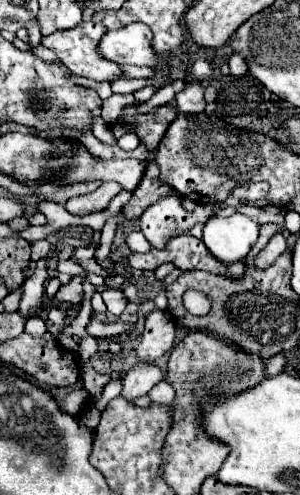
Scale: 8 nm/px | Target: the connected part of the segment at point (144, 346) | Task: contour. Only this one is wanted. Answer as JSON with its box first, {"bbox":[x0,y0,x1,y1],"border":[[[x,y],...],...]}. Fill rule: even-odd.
{"bbox":[136,309,176,363],"border":[[[154,309],[146,317],[144,335],[136,349],[138,359],[152,363],[158,357],[162,357],[166,351],[170,351],[174,347],[174,339],[176,339],[174,331],[176,331],[176,327],[174,327],[172,315],[168,311]]]}

